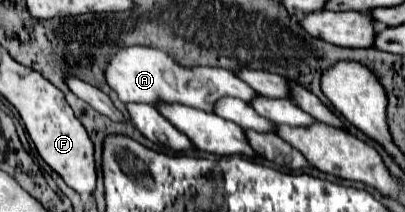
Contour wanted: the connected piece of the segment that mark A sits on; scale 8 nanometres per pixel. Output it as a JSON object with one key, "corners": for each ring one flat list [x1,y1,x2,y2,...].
{"corners":[[130,47,122,49,118,57,110,59,106,67,108,85,118,93,120,101,124,103,146,103,146,105,160,105,160,103,180,103,188,107,202,109,206,113,214,113,214,103,222,97,238,97,246,103,252,103,258,93,244,83,240,77,226,69,202,69,202,67,180,67,172,57,158,49,144,49,144,47]]}

